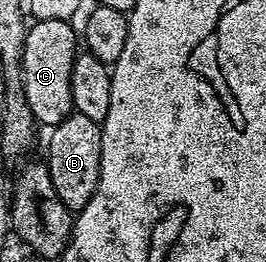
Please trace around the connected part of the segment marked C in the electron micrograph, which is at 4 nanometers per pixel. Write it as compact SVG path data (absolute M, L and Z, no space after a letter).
M38 20L30 23L25 33L21 59L23 94L27 98L27 106L31 106L33 119L41 126L59 125L75 112L71 94L71 74L79 53L79 32L72 26L68 20Z

